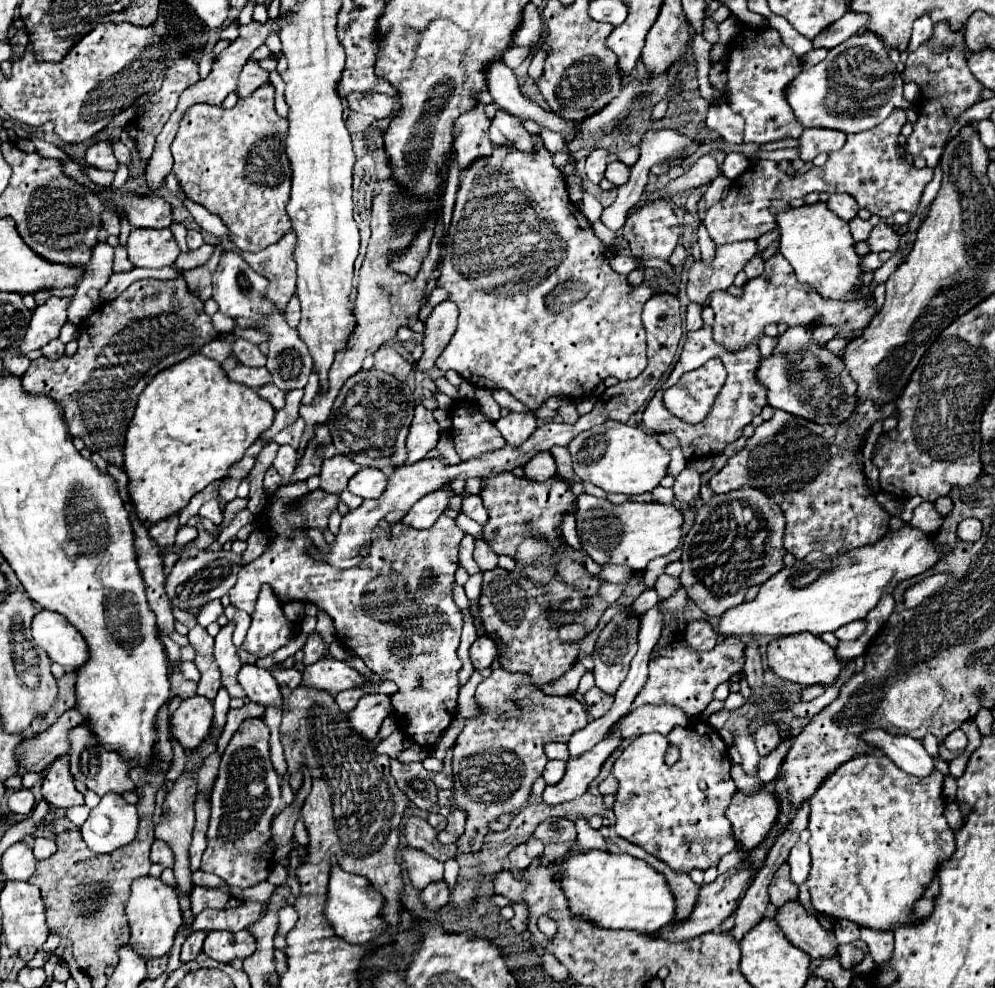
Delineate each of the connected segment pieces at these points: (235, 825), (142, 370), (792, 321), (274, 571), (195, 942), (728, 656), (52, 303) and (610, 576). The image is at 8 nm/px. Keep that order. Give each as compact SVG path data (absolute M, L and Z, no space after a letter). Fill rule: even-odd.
M244 720L220 760L220 774L212 788L212 816L202 870L220 876L228 886L256 886L268 878L272 868L270 820L280 808L280 780L270 762L268 742L270 730L264 720Z
M178 276L176 280L152 280L152 278L150 278L150 280L136 280L136 282L130 284L130 288L124 290L118 298L114 298L114 300L110 300L110 302L104 302L94 314L90 314L90 316L82 322L82 326L80 326L80 338L78 338L78 352L76 352L72 358L70 358L70 356L62 356L60 360L52 362L52 360L48 360L48 358L42 356L42 358L38 358L38 360L32 360L32 362L30 362L30 368L28 368L28 370L24 372L24 376L22 376L22 384L24 384L26 392L30 392L30 394L48 394L48 396L52 396L56 402L60 402L60 404L64 406L64 418L66 418L66 424L68 424L70 434L76 436L76 438L82 438L82 440L86 442L86 448L88 448L90 452L96 452L96 454L100 454L102 458L106 458L108 462L112 462L112 464L116 464L116 466L122 468L122 462L124 462L124 460L122 460L122 450L124 450L126 430L128 430L128 424L130 424L130 420L132 420L132 416L134 416L134 408L136 408L138 396L140 396L140 392L146 388L146 384L150 382L150 378L154 378L158 372L162 372L162 370L178 364L180 360L186 360L188 356L196 354L204 344L212 342L212 340L218 338L218 336L220 336L220 334L214 330L210 316L204 312L204 302L202 302L200 298L196 298L194 294L188 292L186 282L184 282L182 276Z
M776 254L770 260L766 260L766 268L762 276L746 282L744 294L740 298L730 296L728 292L712 294L710 306L716 314L714 340L718 344L724 344L728 350L740 350L744 346L758 344L758 336L764 334L764 326L778 324L778 322L786 322L788 326L830 324L840 328L838 336L850 336L850 334L860 336L876 312L874 300L866 300L872 274L862 274L862 278L864 278L864 286L858 290L854 300L848 300L848 302L826 300L818 292L810 290L808 284L798 282L794 276L794 270L790 268L790 262L786 262L782 254Z
M322 490L306 494L304 502L298 506L274 498L260 514L264 520L262 530L272 538L270 546L260 558L240 570L238 582L230 590L230 603L252 614L260 586L268 584L282 604L292 600L312 602L328 612L334 620L340 644L360 656L380 680L398 684L400 690L392 696L392 706L400 730L416 744L432 746L450 726L460 690L458 670L462 662L456 650L460 646L464 618L458 604L452 600L452 588L458 568L458 546L466 532L456 526L454 518L444 514L432 528L418 530L418 536L410 536L410 544L418 548L412 570L406 568L404 562L404 572L390 568L390 572L378 572L376 576L368 570L366 558L354 568L338 570L304 554L306 530L324 530L336 504L338 496Z
M202 930L202 932L192 932L188 938L186 938L186 942L184 942L184 946L182 946L182 952L180 952L180 960L182 962L190 962L190 960L194 960L200 952L202 952L202 944L204 944L204 938L206 938L206 930Z
M726 638L724 642L716 644L708 652L694 652L686 642L672 640L666 646L660 646L658 650L652 652L650 666L648 666L648 680L638 692L636 700L632 702L632 710L642 706L642 704L664 704L670 702L678 708L682 708L690 718L700 716L704 708L712 702L714 690L730 682L730 678L744 668L744 642L740 638Z
M48 298L48 302L44 306L38 306L32 314L32 322L28 326L28 332L22 340L20 352L28 354L30 350L38 350L44 344L48 344L50 340L58 338L62 326L68 322L68 314L66 308L70 304L72 298Z
M606 564L602 574L600 574L602 580L610 580L610 582L626 582L630 580L632 576L626 572L624 566L616 566L616 564Z

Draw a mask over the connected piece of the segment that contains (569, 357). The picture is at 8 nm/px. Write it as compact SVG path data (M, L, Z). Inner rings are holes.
M534 136L534 140L536 140L536 152L534 154L526 154L526 152L520 152L520 150L508 148L508 146L498 146L490 158L480 158L478 162L474 162L464 172L464 180L460 182L460 190L456 194L454 218L452 218L452 224L450 224L450 232L446 236L446 256L444 256L444 262L442 262L442 276L438 280L438 286L448 290L450 300L454 300L458 304L460 316L458 316L456 334L452 336L446 350L436 360L436 366L442 372L456 370L464 380L468 380L470 384L474 384L478 388L488 388L488 390L504 388L516 400L526 404L530 410L540 408L550 396L566 396L568 400L588 398L592 394L592 390L602 380L606 380L608 376L616 376L618 380L636 378L646 368L646 332L644 332L640 314L642 314L642 308L644 308L646 300L650 300L654 294L658 294L652 280L646 280L642 286L634 288L634 286L628 284L626 276L616 274L610 268L606 252L604 252L606 250L604 244L596 238L596 234L594 234L590 222L584 218L584 214L570 202L568 192L566 192L564 176L562 176L562 172L558 168L554 168L552 154L542 146L540 136ZM492 166L510 166L512 176L508 176L504 172L492 174ZM510 178L520 178L518 180L518 190L516 190L516 186L514 186L514 182Z

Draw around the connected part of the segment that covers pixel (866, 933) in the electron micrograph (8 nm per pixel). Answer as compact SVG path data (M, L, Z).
M860 928L862 942L868 946L870 956L878 966L888 964L894 952L894 934L892 932L876 932L870 928Z

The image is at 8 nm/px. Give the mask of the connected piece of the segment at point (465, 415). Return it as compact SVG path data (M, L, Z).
M460 402L452 408L452 440L460 460L506 446L494 422L486 420L476 404L468 402Z

